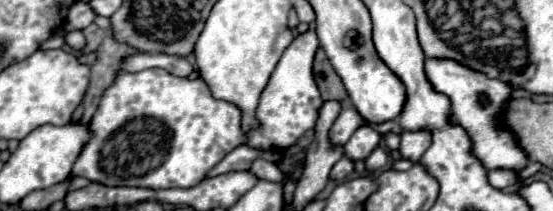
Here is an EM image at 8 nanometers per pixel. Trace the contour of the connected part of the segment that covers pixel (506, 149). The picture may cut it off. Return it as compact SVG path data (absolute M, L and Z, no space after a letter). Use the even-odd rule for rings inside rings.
M427 58L425 72L427 72L433 88L451 98L453 122L461 124L469 132L469 136L473 140L473 150L475 150L477 158L485 164L485 168L489 168L489 170L509 168L509 170L517 172L519 168L523 168L529 162L525 152L517 146L517 138L513 136L513 132L509 132L499 122L499 114L503 112L503 106L509 100L509 94L513 92L513 88L509 88L509 84L505 84L501 80L491 80L481 72L461 66L455 60Z

